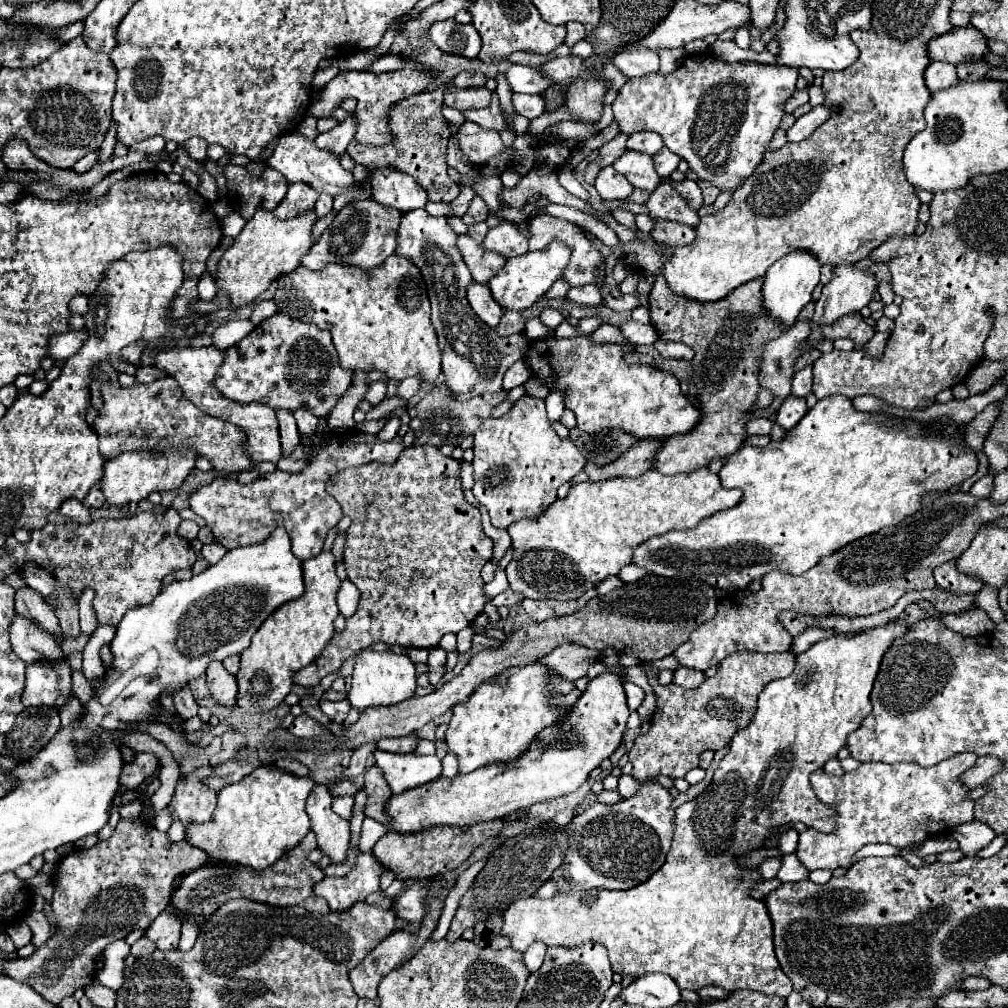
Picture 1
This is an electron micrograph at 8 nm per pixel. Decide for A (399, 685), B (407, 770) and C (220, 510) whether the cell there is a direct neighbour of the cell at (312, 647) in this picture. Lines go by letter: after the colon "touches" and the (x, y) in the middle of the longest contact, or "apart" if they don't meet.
A: apart
B: apart
C: touches (313, 557)

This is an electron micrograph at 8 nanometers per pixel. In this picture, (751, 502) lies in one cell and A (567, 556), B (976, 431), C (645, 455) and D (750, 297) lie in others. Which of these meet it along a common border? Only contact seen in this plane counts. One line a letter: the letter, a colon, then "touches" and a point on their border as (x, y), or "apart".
A: touches (699, 522)
B: touches (977, 466)
C: apart
D: touches (733, 452)

